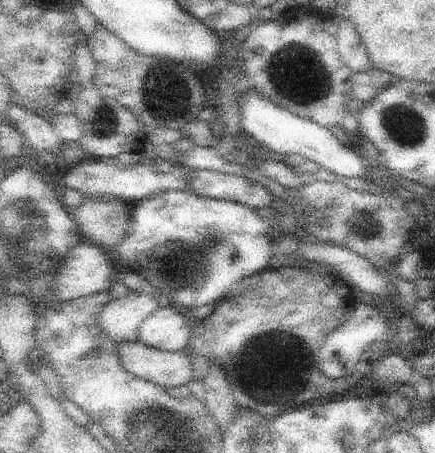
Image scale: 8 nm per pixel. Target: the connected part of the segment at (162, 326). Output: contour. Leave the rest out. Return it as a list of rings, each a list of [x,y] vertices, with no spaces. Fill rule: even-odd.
[[[177,305],[159,307],[141,324],[138,338],[162,351],[180,351],[189,346],[193,320]]]

